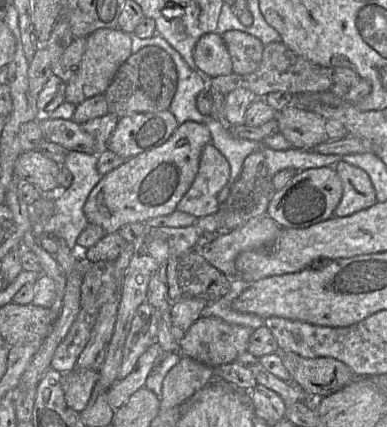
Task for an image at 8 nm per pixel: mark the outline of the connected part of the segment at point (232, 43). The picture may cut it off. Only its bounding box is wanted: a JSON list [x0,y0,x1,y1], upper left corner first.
[221,30,265,75]

